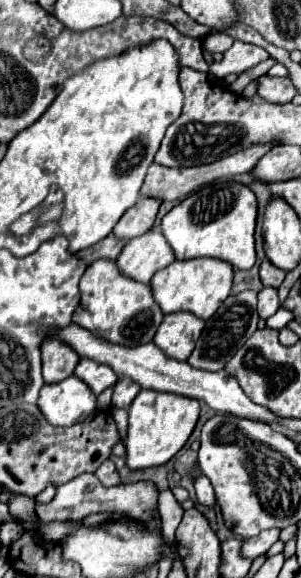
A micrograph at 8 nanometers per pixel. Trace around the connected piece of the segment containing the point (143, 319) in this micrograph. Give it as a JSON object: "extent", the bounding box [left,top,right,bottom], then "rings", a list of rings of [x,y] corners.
{"extent":[73,258,163,346],"rings":[[[99,258],[81,278],[81,304],[73,314],[73,324],[89,330],[91,334],[121,346],[141,346],[153,340],[163,312],[153,298],[151,284],[141,284],[125,276],[113,260]]]}

